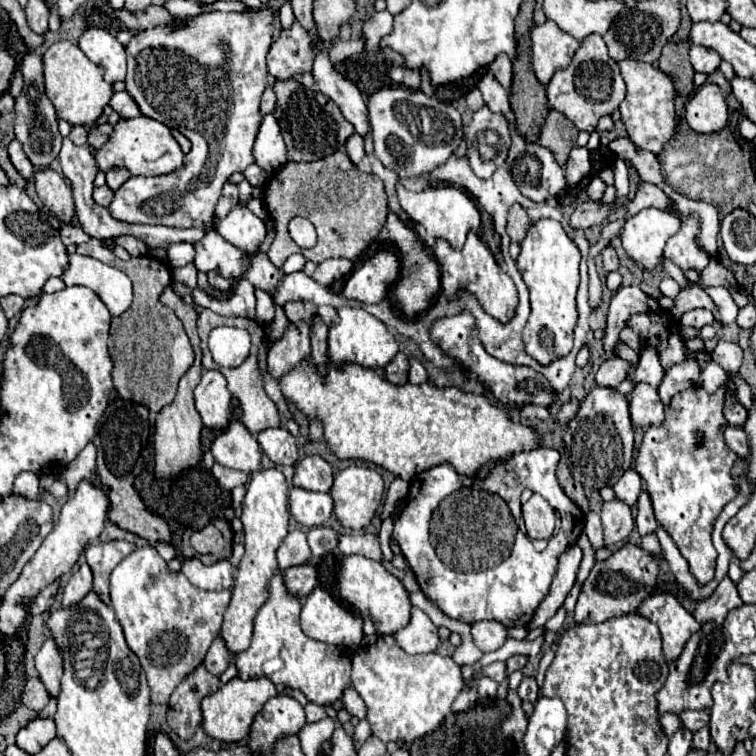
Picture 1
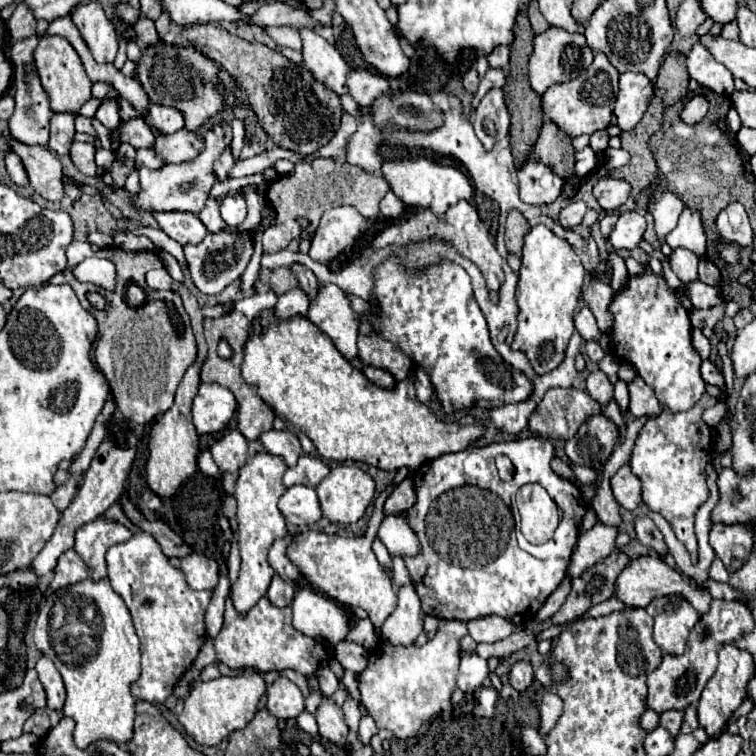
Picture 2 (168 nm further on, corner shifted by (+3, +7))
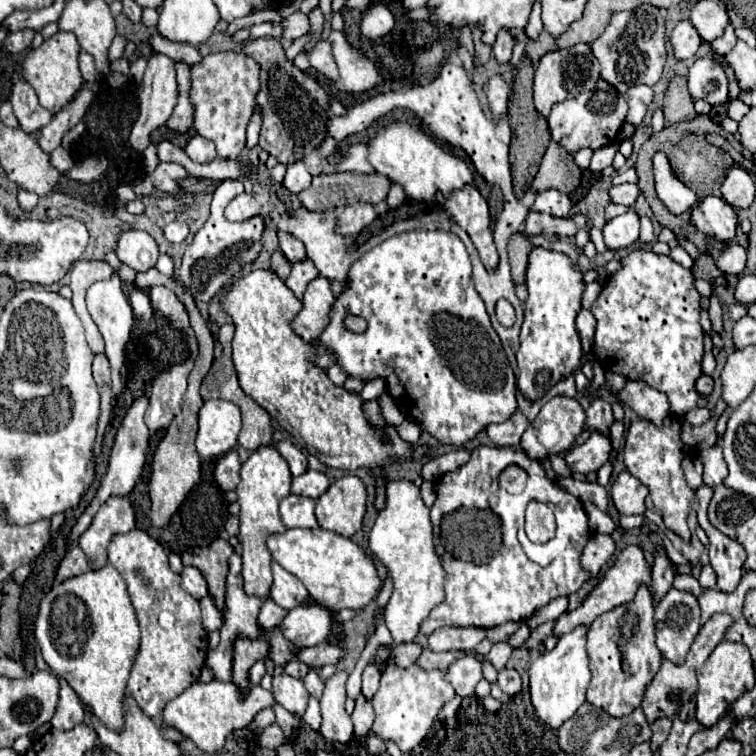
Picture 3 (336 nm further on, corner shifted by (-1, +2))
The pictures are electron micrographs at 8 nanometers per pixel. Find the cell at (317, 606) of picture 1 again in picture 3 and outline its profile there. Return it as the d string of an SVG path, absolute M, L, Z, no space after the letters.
M306 603L288 611L280 623L282 635L298 647L312 647L324 643L330 635L330 627L330 613L316 603Z

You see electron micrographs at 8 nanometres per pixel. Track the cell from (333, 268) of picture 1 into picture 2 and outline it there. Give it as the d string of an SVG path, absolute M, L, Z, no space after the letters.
M338 206L324 212L316 236L312 238L312 260L328 264L336 256L340 256L348 246L354 244L364 226L366 220L352 206Z

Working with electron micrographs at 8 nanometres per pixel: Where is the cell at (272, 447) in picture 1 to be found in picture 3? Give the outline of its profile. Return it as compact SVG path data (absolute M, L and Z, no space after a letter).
M280 441L276 443L276 449L280 451L280 455L288 461L290 465L290 471L294 477L298 477L300 473L304 473L308 469L308 461L306 461L306 455L302 449L298 449L292 441Z

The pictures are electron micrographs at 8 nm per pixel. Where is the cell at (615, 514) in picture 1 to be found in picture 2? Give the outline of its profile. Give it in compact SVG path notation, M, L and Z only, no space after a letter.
M598 522L592 530L580 534L568 568L570 578L578 578L586 568L604 560L614 550L616 536L618 536L616 526L606 526L602 522Z

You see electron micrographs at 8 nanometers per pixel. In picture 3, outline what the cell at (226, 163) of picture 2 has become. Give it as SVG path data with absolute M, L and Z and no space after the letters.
M232 49L232 51L218 51L204 55L200 63L192 65L190 77L190 101L194 107L194 129L198 135L214 141L218 149L218 157L222 159L236 159L246 145L246 127L256 109L256 95L260 89L260 65L252 61L252 57Z

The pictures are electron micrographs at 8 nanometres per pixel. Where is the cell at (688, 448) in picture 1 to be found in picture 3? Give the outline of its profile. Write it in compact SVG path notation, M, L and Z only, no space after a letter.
M646 419L634 421L626 433L624 443L624 465L628 473L632 473L646 489L646 507L654 509L662 515L664 525L680 535L684 541L690 541L690 531L686 525L686 515L690 511L690 503L694 499L692 489L686 485L684 471L682 471L682 459L690 455L690 449L680 439L680 421L678 419L666 419L666 423L658 429Z

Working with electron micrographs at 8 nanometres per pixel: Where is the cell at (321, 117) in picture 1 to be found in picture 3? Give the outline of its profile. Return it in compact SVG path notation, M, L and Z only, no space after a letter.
M274 37L248 41L242 47L242 51L254 57L262 67L260 73L262 89L258 93L258 109L262 109L264 123L260 131L260 147L270 155L274 155L284 165L300 161L306 153L314 151L324 141L328 123L328 103L330 103L328 93L318 85L314 77L296 69L292 61L286 59L280 41Z

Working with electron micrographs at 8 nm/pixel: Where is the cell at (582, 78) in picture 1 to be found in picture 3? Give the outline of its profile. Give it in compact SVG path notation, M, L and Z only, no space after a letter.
M600 79L592 91L582 93L574 101L556 103L548 117L552 139L572 155L584 147L590 147L596 151L596 149L612 143L618 137L626 111L628 111L626 101L618 101L618 97L620 97L620 93L612 85L608 85L606 81Z

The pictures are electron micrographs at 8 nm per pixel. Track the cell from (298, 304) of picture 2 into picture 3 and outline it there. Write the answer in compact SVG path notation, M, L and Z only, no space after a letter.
M304 259L304 261L296 261L292 263L292 271L290 275L286 277L286 285L294 291L294 295L300 299L304 295L304 289L306 285L318 277L318 269L312 265L310 259Z

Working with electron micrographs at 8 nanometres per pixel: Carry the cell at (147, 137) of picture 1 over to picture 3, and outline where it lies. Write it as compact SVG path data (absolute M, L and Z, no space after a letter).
M194 135L188 141L186 153L196 163L208 163L208 161L216 159L216 147L212 145L212 141L208 141L206 137L200 137L200 135Z

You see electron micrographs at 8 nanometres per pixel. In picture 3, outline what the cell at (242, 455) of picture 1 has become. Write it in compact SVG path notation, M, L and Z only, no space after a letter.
M230 451L226 457L222 457L218 463L216 463L216 469L214 469L214 479L216 483L220 485L222 491L234 491L240 483L240 459L238 459L238 453L236 451Z

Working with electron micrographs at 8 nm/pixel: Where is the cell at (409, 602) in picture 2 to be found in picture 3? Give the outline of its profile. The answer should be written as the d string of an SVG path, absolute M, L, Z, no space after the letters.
M390 481L386 485L386 505L382 511L378 511L376 523L368 535L368 543L372 555L384 563L392 581L392 595L382 613L396 645L410 643L418 635L418 627L428 613L436 605L444 603L446 573L440 557L434 551L432 539L430 509L424 505L420 489L412 481Z

